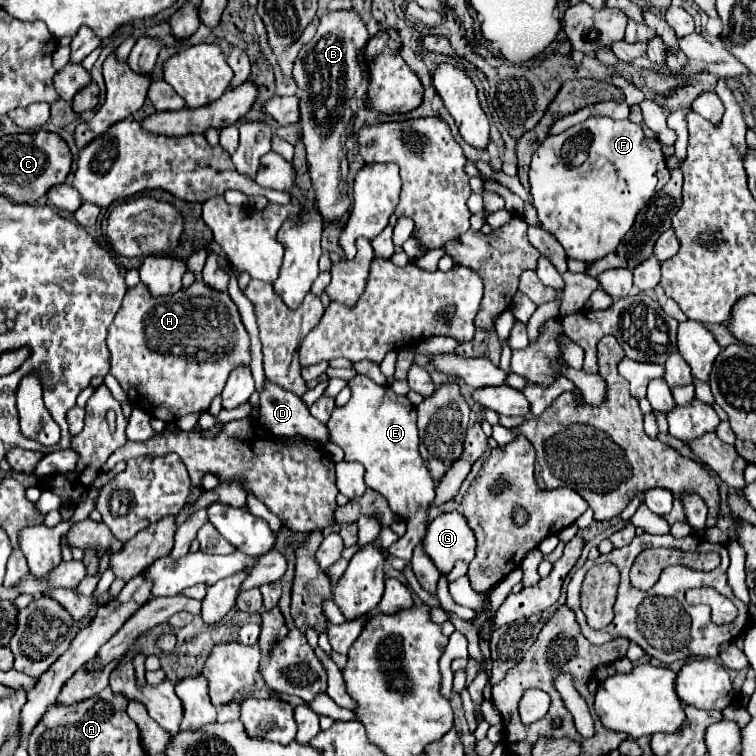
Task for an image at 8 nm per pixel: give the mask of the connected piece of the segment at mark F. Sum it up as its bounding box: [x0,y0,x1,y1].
[529,116,669,262]

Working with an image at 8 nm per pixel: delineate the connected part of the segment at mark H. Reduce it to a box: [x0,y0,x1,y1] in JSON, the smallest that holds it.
[105,280,251,424]

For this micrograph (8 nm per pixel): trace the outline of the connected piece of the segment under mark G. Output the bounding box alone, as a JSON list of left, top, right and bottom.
[425,510,475,574]

